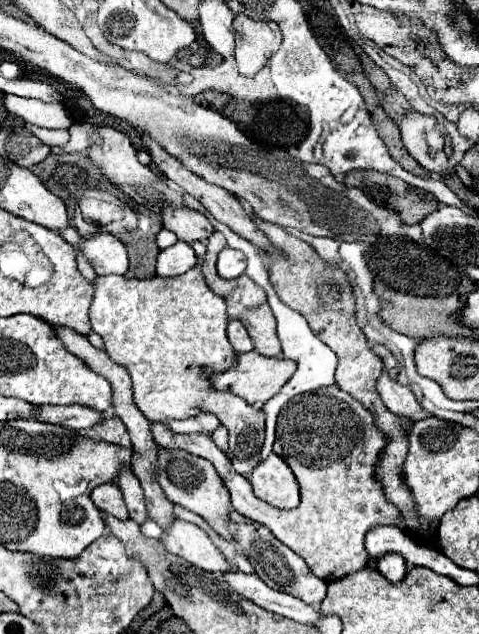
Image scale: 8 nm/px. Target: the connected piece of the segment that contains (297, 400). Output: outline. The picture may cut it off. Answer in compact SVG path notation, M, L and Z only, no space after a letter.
M339 386L295 396L279 414L273 452L291 466L299 484L301 503L295 510L277 510L259 500L253 494L249 480L235 472L227 454L221 452L209 436L175 434L161 422L153 422L151 432L161 448L179 448L209 460L225 482L233 508L267 526L285 546L299 554L321 580L339 580L365 568L369 562L363 544L365 534L373 526L397 526L401 520L399 508L387 502L383 486L375 478L375 464L387 446L387 436L373 422L373 414Z

